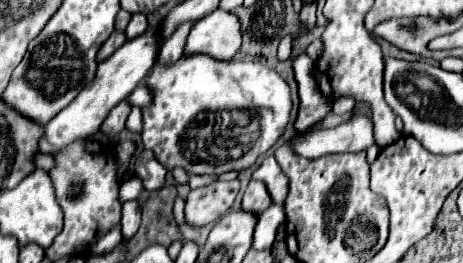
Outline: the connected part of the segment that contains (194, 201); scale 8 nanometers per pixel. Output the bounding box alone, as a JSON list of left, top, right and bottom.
[186,181,240,225]

